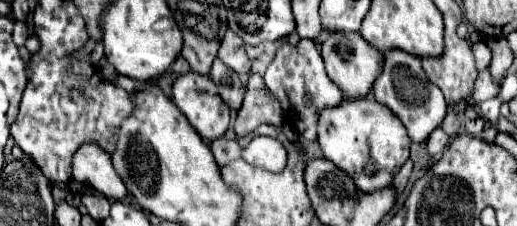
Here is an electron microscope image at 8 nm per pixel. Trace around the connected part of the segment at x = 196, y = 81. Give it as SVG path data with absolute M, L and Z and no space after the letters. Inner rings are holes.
M196 72L180 76L172 86L172 100L202 140L212 142L228 130L230 110L222 106L220 92L208 76Z

